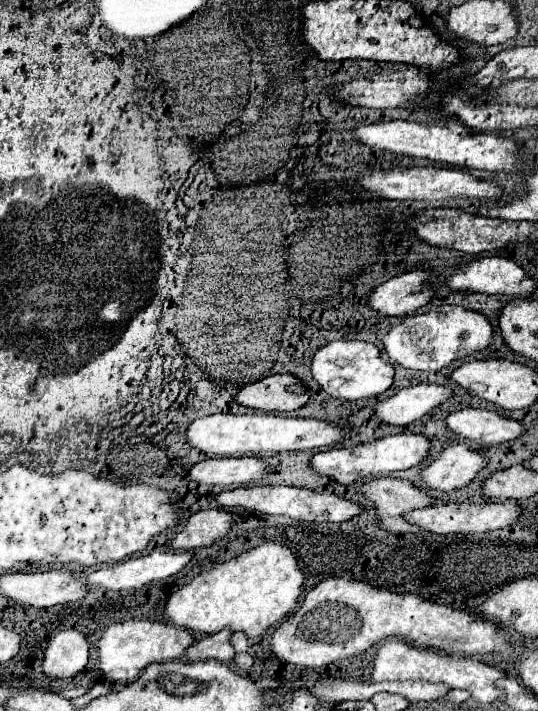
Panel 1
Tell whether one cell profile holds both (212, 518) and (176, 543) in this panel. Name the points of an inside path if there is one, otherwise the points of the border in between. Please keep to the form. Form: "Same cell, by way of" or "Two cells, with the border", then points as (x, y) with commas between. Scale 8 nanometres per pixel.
Same cell, by way of (188, 544)

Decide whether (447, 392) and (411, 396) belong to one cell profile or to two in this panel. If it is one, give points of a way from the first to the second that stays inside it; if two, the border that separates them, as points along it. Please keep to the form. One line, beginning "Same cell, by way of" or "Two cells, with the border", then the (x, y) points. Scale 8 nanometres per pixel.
Same cell, by way of (412, 401)

